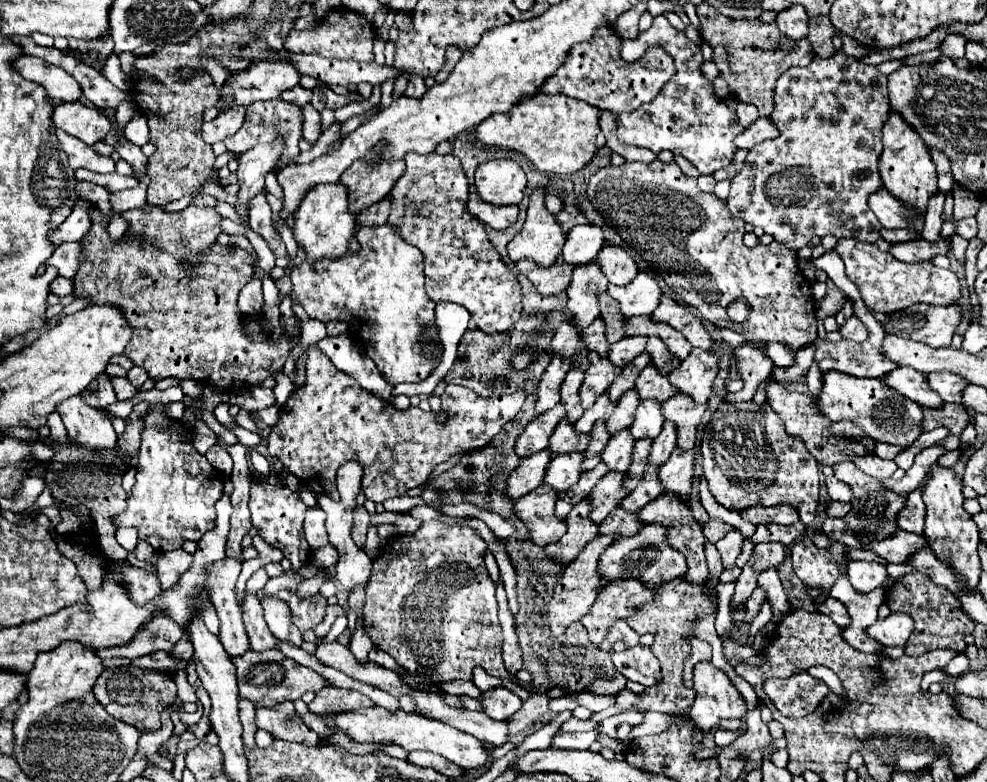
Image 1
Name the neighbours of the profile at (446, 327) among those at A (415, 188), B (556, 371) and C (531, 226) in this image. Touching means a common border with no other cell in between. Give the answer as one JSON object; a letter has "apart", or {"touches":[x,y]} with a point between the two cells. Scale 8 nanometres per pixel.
{"A":{"touches":[460,305]},"B":"apart","C":"apart"}

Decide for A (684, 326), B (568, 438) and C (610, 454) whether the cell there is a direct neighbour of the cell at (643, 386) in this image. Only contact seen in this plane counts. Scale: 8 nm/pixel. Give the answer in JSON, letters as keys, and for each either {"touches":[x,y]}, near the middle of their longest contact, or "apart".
{"A":"apart","B":"apart","C":"apart"}

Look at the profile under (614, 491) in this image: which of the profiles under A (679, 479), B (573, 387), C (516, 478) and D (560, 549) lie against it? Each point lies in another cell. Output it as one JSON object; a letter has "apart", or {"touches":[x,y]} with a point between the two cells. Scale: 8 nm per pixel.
{"A":"apart","B":"apart","C":"apart","D":{"touches":[590,512]}}

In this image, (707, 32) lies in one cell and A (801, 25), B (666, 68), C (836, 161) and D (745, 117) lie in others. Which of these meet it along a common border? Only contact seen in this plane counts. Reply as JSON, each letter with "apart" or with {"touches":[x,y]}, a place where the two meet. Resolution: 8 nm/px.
{"A":{"touches":[787,35]},"B":"apart","C":{"touches":[781,75]},"D":{"touches":[752,105]}}

